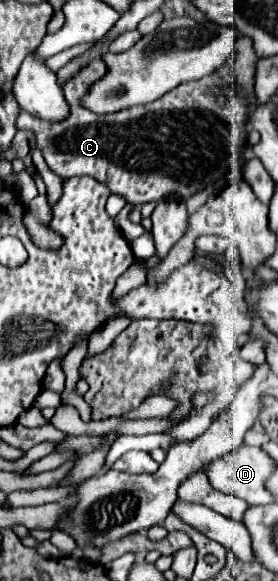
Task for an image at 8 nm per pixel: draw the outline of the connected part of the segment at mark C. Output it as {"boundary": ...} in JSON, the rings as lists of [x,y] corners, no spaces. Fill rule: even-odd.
{"boundary":[[[240,37],[234,59],[238,63],[226,63],[200,81],[178,85],[154,103],[128,107],[108,115],[96,115],[82,105],[82,97],[90,91],[92,83],[100,81],[108,73],[108,67],[98,57],[62,87],[70,105],[70,115],[66,121],[52,125],[28,115],[26,111],[20,111],[16,127],[32,129],[36,133],[36,143],[42,149],[48,167],[56,175],[62,179],[90,175],[100,183],[106,183],[112,193],[124,197],[132,205],[160,201],[168,195],[188,199],[206,187],[222,191],[232,163],[232,159],[226,157],[234,157],[234,153],[238,153],[244,159],[244,151],[248,149],[246,129],[250,99],[254,97],[254,69],[260,59],[254,51],[252,39]],[[238,85],[246,91],[246,95],[232,99],[226,93],[208,93],[214,87],[234,89]],[[218,157],[222,157],[220,171]]]}

